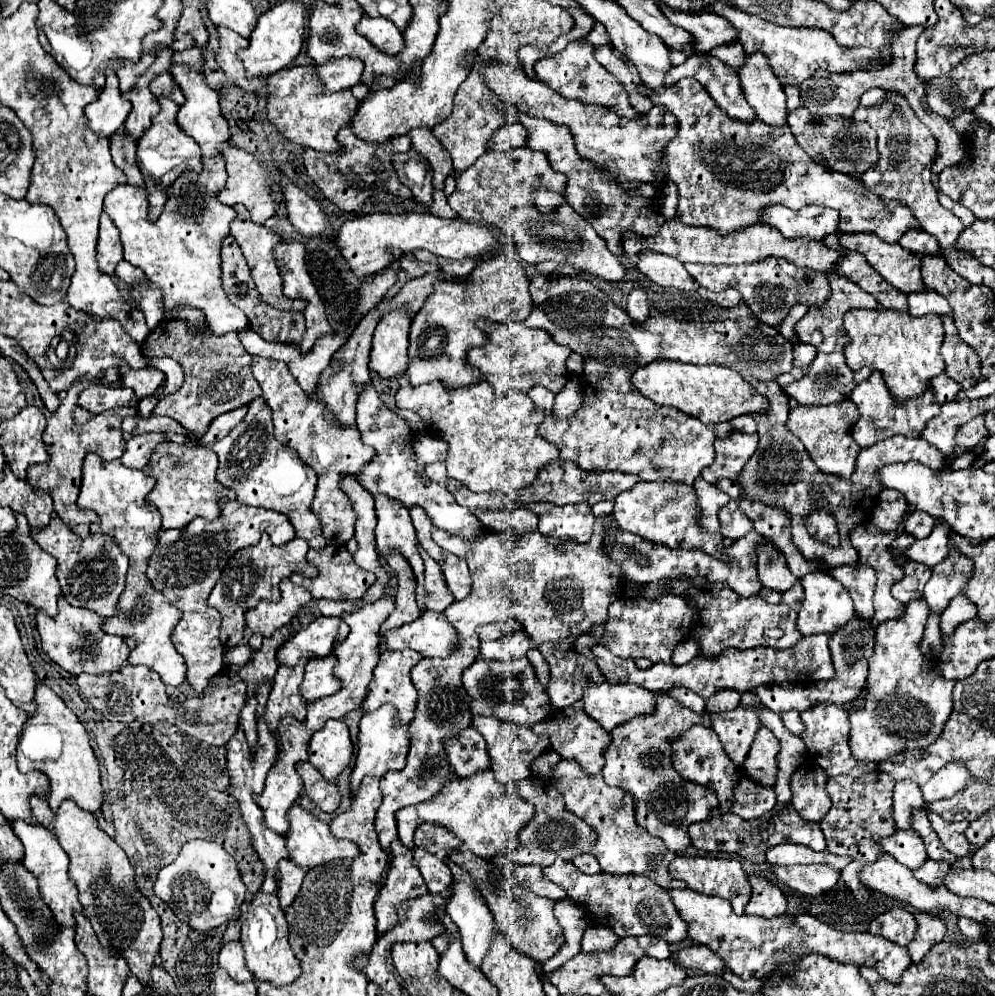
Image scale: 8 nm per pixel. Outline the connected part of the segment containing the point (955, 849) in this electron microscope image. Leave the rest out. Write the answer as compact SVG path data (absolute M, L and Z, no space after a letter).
M928 813L928 821L934 827L942 847L946 847L950 853L964 857L970 851L970 843L964 837L964 829L968 827L968 823L964 821L962 823L944 823L940 815L934 815L934 813Z

